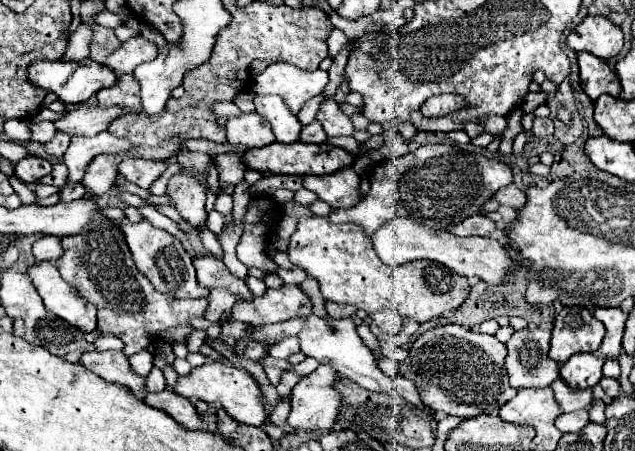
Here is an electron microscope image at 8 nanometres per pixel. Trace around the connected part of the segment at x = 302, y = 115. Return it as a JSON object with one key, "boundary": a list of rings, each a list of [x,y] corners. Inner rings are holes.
{"boundary":[[[321,96],[321,98],[315,98],[315,100],[311,100],[311,102],[305,102],[305,106],[301,108],[301,112],[297,114],[297,118],[299,118],[299,122],[301,122],[303,126],[315,122],[315,114],[317,114],[321,102],[323,102],[323,96]]]}

